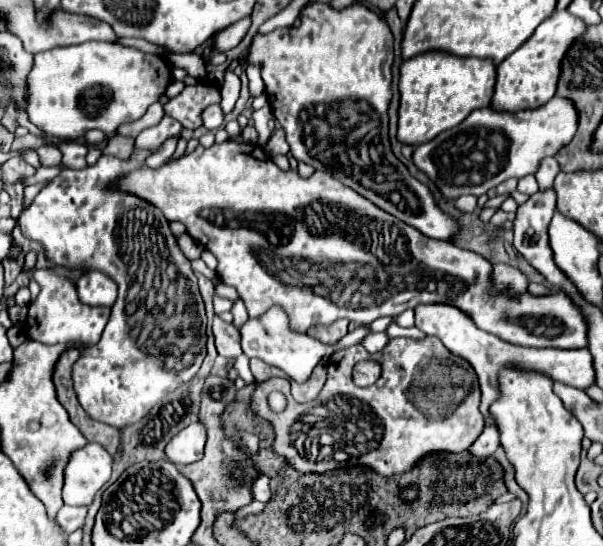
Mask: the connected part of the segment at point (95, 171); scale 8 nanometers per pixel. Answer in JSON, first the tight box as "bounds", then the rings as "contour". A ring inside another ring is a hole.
{"bounds":[18,149,206,429],"contour":[[[136,149],[134,155],[130,157],[130,161],[120,161],[120,159],[114,157],[114,155],[102,155],[96,165],[88,165],[88,167],[84,167],[84,169],[64,169],[56,179],[50,181],[48,187],[44,187],[44,189],[34,197],[34,201],[30,203],[30,207],[28,207],[28,209],[20,215],[20,219],[18,219],[18,225],[22,227],[24,235],[26,235],[28,239],[38,241],[40,245],[44,245],[46,257],[48,257],[54,265],[84,267],[86,271],[98,269],[98,271],[108,273],[108,275],[118,283],[118,299],[116,299],[114,305],[111,307],[108,325],[106,325],[100,341],[98,341],[96,345],[92,345],[92,347],[88,347],[88,349],[82,351],[82,357],[76,361],[74,373],[72,373],[72,375],[74,375],[74,389],[76,389],[78,401],[80,401],[80,405],[84,407],[84,411],[86,411],[92,419],[102,421],[102,423],[106,423],[106,425],[110,425],[110,427],[116,427],[116,429],[124,429],[124,427],[128,427],[128,425],[132,425],[132,423],[138,423],[146,413],[150,413],[150,409],[152,409],[162,397],[166,397],[168,393],[172,393],[178,385],[190,381],[190,379],[198,373],[198,369],[200,369],[200,365],[202,365],[202,361],[204,361],[204,357],[206,357],[206,313],[204,313],[204,301],[202,301],[202,297],[200,297],[198,283],[196,283],[196,275],[192,273],[190,261],[182,255],[180,247],[176,245],[176,239],[174,239],[174,235],[172,235],[172,231],[170,231],[170,227],[168,227],[166,217],[162,215],[162,211],[160,211],[158,207],[154,207],[154,205],[150,205],[150,203],[146,203],[146,201],[142,201],[142,199],[138,199],[138,197],[134,197],[134,195],[118,193],[118,191],[114,191],[114,189],[110,187],[112,181],[114,181],[116,177],[120,177],[122,173],[128,173],[128,171],[132,171],[132,169],[142,167],[148,155],[150,155],[148,151]],[[182,331],[192,331],[192,333],[196,335],[196,339],[180,339]]]}

